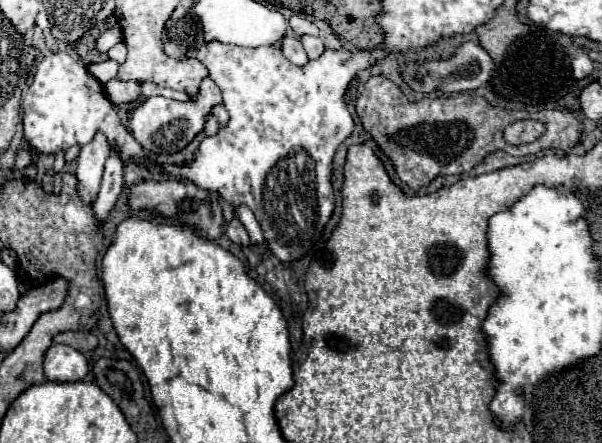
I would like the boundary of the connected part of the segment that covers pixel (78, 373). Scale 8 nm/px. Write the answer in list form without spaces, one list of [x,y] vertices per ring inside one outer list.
[[[52,344],[44,356],[44,374],[50,382],[78,382],[86,376],[88,362],[86,358],[66,346],[66,344]]]

